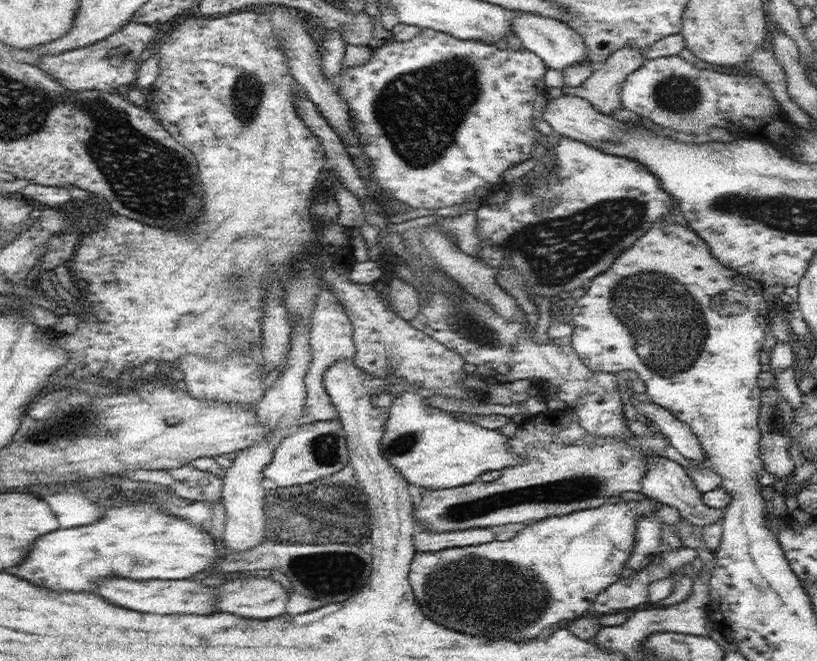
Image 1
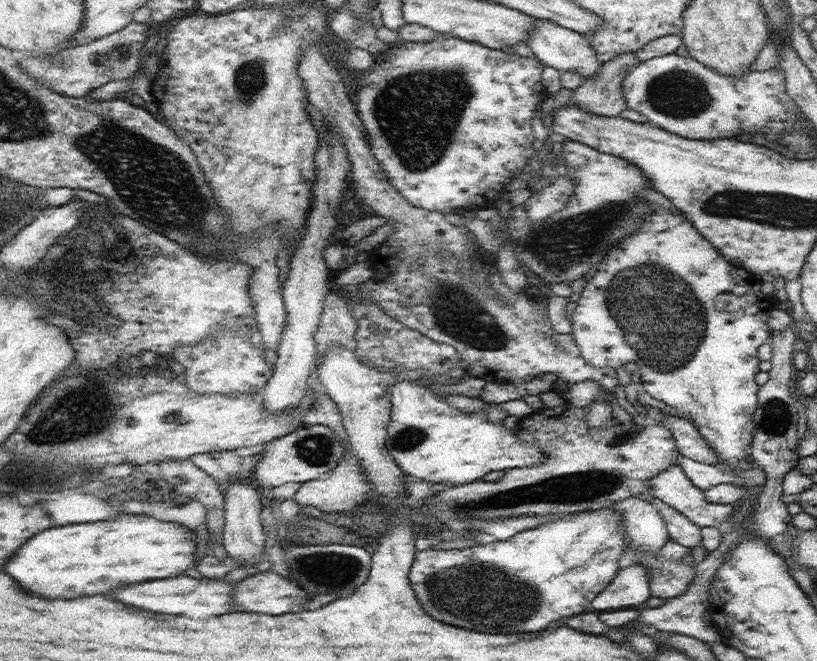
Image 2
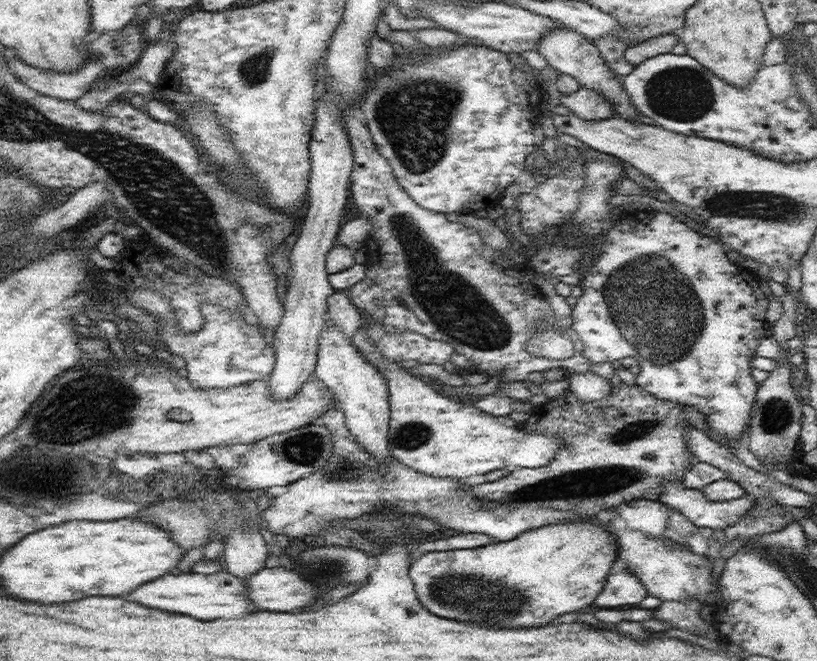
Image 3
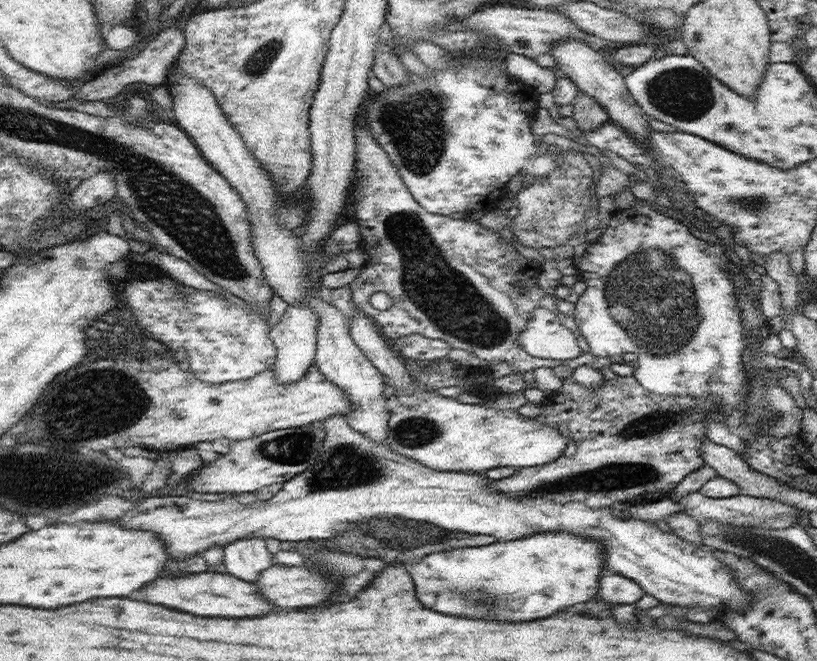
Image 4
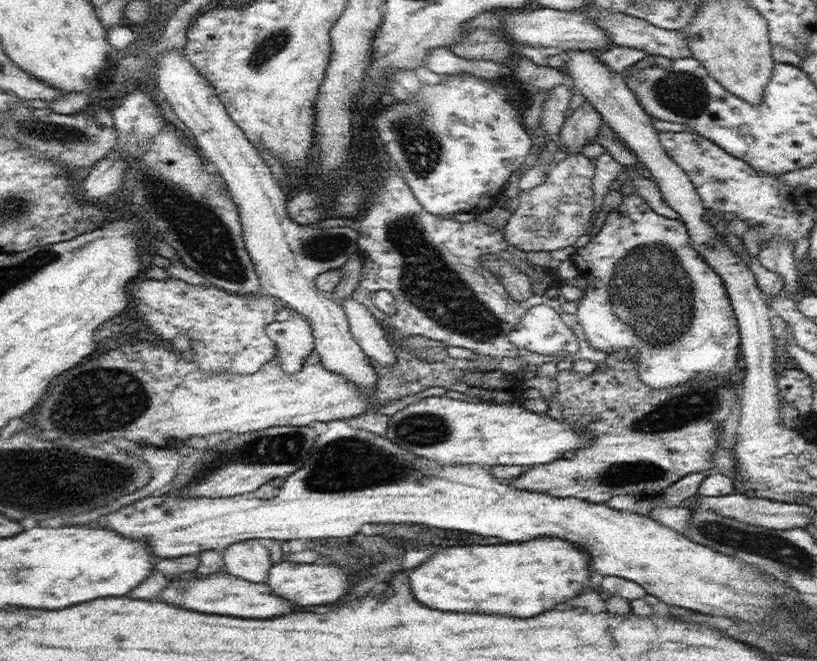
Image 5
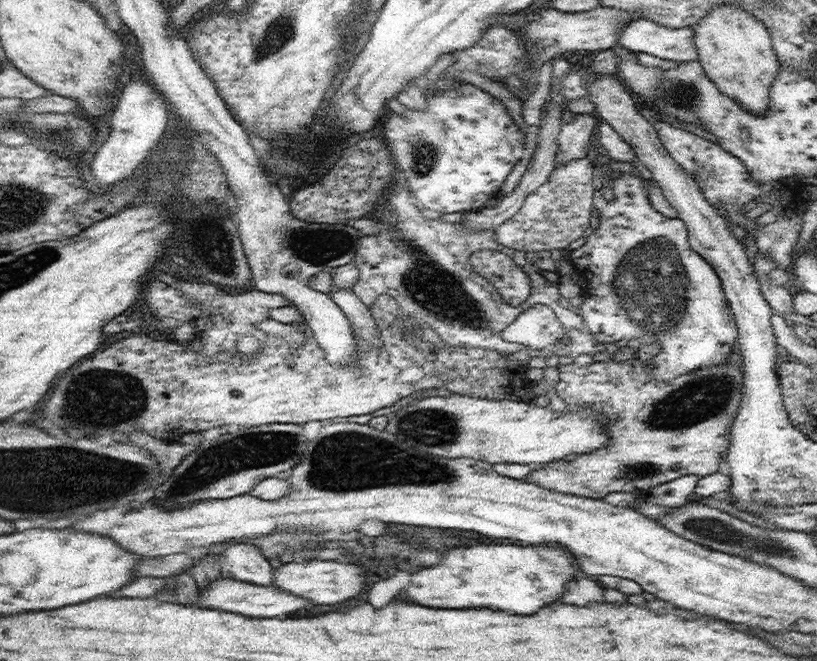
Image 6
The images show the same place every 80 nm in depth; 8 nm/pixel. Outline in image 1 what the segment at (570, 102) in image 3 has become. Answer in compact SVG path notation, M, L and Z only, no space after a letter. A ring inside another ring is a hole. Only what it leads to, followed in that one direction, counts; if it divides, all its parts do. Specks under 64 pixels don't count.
M636 47L618 48L594 69L586 82L577 87L565 85L562 88L564 95L579 96L592 104L598 112L614 114L624 108L619 93L627 76L644 64L646 58L643 51Z

